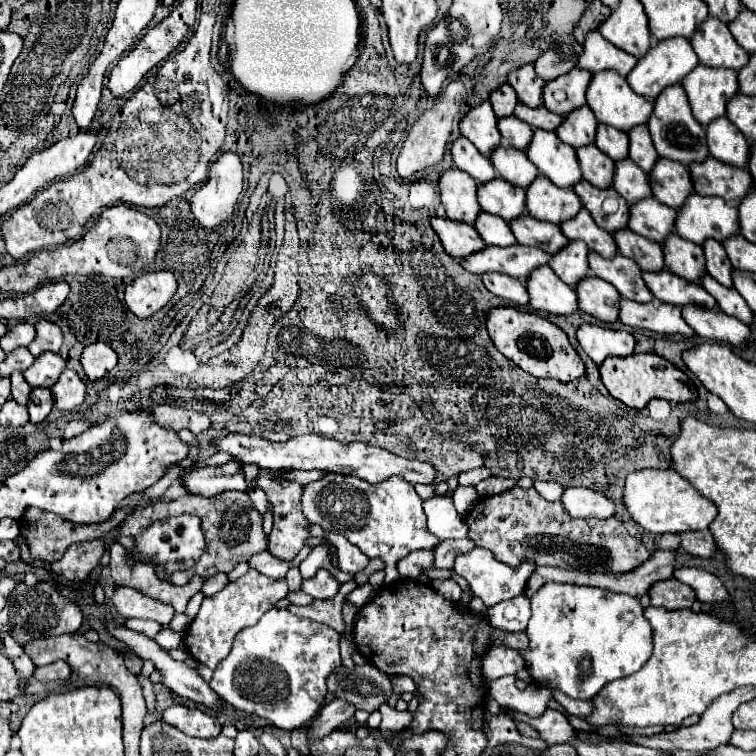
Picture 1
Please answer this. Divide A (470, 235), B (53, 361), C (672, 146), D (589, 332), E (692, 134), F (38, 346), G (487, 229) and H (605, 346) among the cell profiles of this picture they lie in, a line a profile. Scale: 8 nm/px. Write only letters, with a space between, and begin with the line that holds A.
A
B
C E
D H
F
G

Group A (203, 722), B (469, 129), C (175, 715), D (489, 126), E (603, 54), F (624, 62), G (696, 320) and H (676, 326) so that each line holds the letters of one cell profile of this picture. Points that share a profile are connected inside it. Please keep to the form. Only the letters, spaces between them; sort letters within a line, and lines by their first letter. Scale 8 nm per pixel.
A C
B D
E F
G
H

